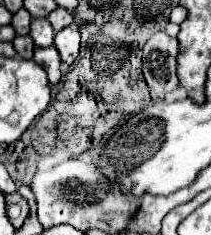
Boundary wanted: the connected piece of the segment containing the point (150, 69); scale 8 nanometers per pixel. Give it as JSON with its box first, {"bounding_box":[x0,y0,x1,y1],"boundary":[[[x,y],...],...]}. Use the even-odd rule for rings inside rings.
{"bounding_box":[143,22,180,99],"boundary":[[[169,22],[165,31],[166,33],[163,31],[155,33],[143,47],[143,77],[149,85],[153,99],[163,99],[169,91],[179,87],[177,79],[179,41],[173,37],[178,35],[180,26]]]}

